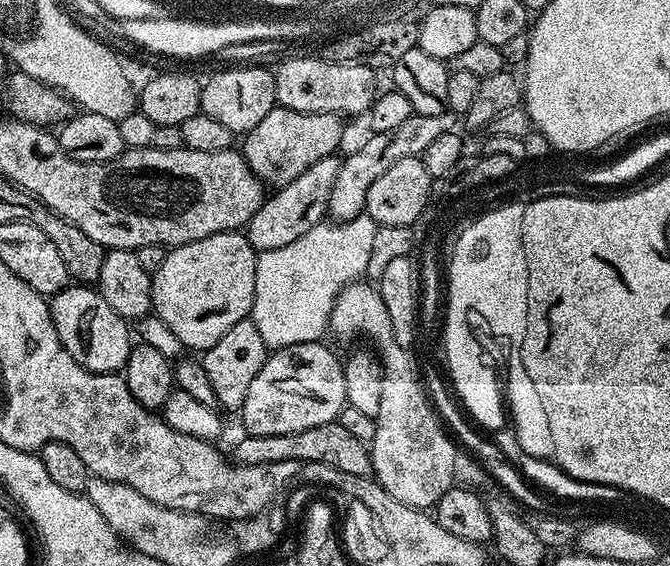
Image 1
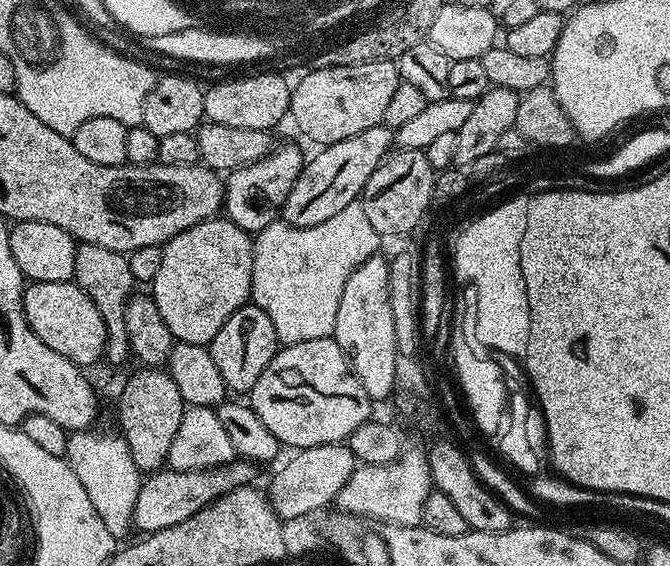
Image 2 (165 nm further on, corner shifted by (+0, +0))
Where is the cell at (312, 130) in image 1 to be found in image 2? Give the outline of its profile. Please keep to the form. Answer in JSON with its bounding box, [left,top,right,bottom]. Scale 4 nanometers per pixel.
[223,144,306,234]

